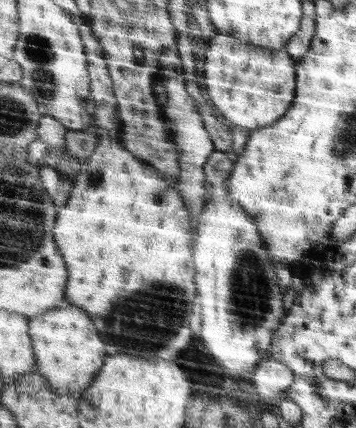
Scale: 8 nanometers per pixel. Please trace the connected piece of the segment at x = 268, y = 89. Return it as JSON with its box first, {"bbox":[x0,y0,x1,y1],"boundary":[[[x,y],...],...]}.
{"bbox":[206,33,298,130],"boundary":[[[218,33],[206,51],[206,81],[219,111],[233,126],[259,130],[280,121],[295,103],[298,62],[288,47],[273,50],[245,42],[232,34]]]}

